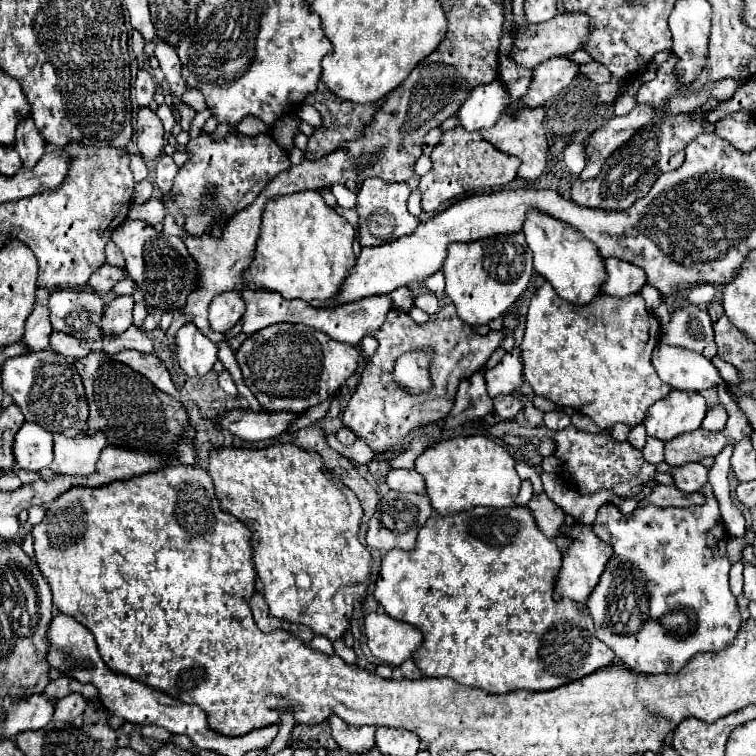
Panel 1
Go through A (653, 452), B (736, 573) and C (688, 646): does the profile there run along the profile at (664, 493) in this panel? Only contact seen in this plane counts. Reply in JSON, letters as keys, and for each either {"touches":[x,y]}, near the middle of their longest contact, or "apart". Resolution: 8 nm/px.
{"A":"apart","B":"apart","C":{"touches":[680,506]}}

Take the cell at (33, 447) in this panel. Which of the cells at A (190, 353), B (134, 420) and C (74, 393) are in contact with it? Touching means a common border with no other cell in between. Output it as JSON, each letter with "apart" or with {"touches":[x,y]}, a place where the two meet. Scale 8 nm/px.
{"A":"apart","B":"apart","C":{"touches":[40,425]}}

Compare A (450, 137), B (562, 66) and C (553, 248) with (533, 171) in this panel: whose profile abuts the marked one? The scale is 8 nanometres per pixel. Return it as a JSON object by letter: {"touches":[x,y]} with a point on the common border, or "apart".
{"A":{"touches":[501,151]},"B":{"touches":[532,108]},"C":"apart"}

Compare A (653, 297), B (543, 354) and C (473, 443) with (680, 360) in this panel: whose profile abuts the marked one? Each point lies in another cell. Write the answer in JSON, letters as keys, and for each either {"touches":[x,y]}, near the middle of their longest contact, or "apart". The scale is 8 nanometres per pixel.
{"A":"apart","B":{"touches":[656,372]},"C":"apart"}

